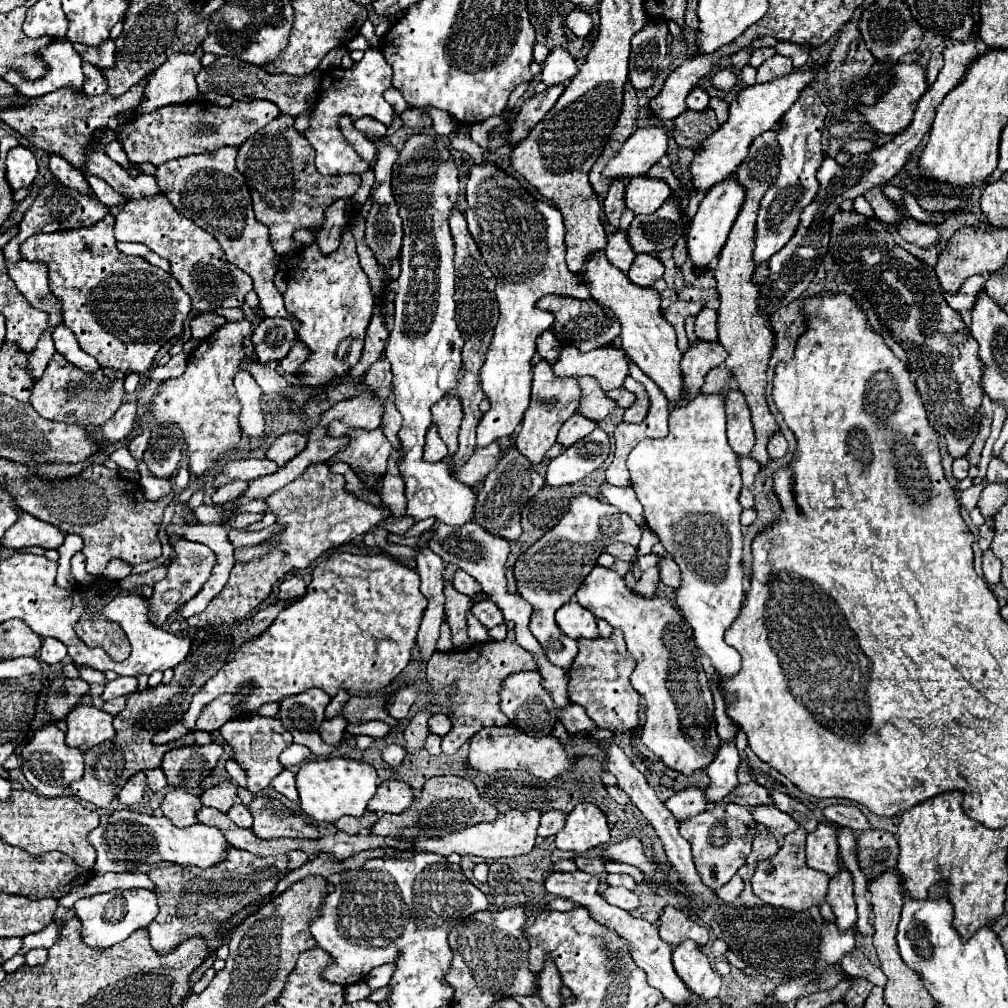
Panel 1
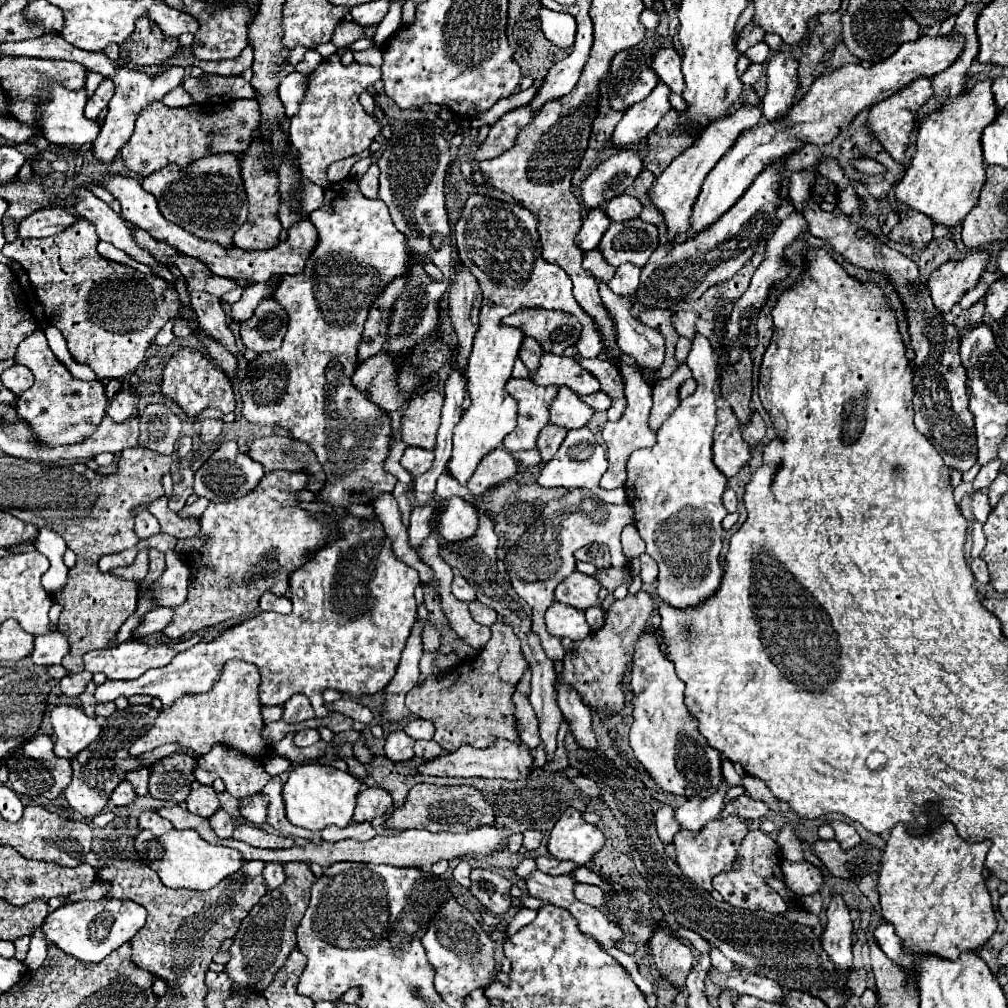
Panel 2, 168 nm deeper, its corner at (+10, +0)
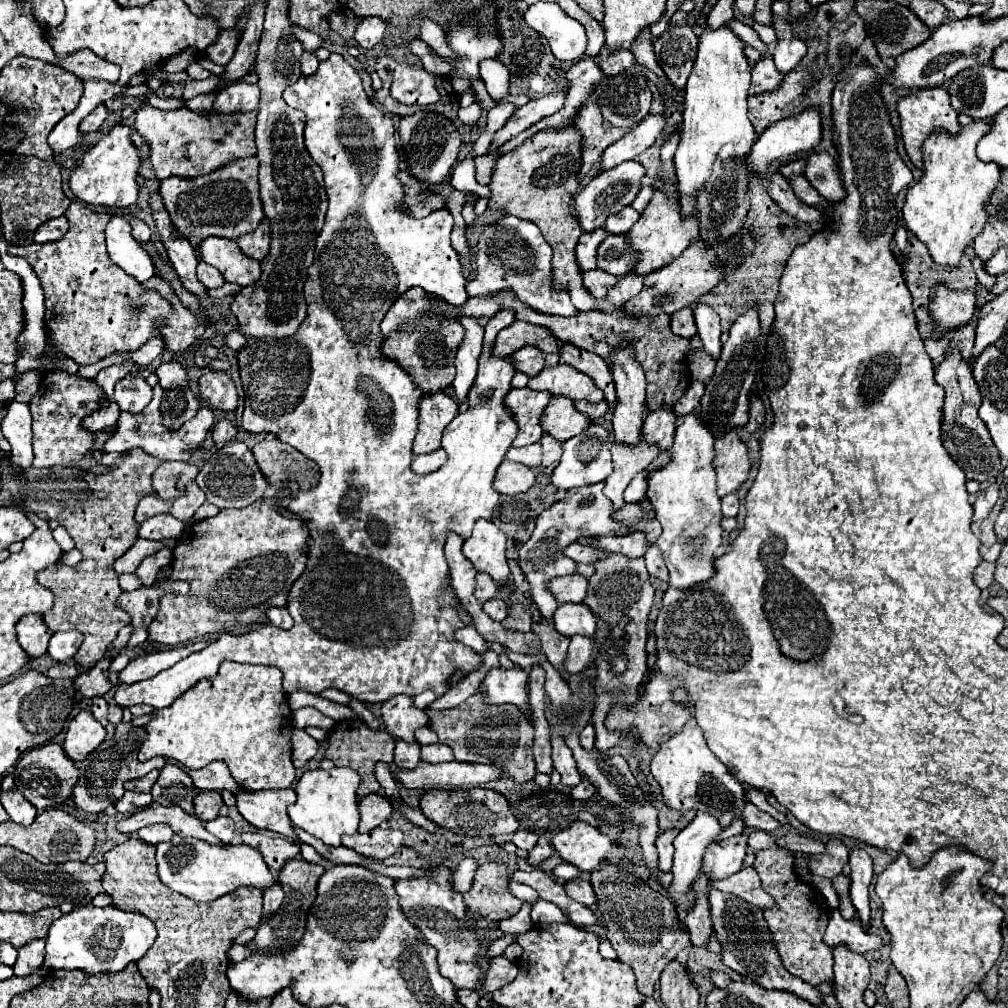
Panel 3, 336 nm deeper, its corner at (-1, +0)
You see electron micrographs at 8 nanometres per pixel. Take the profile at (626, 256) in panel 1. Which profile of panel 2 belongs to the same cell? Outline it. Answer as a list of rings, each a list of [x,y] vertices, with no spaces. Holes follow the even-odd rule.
[[[593,249],[593,251],[585,253],[583,267],[585,267],[585,271],[589,271],[597,279],[597,283],[607,283],[615,275],[615,269],[603,259],[599,249]]]

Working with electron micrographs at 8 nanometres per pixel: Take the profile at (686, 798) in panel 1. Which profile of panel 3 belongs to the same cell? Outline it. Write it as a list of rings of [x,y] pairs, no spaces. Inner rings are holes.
[[[668,829],[662,835],[658,835],[656,839],[656,847],[658,847],[658,857],[660,857],[660,869],[662,871],[670,871],[672,869],[672,855],[674,855],[674,837],[678,835],[678,829]]]

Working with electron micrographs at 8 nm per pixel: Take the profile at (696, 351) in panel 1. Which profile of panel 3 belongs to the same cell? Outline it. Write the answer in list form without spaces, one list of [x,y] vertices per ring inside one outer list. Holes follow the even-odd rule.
[[[664,405],[646,415],[642,425],[642,435],[648,443],[656,443],[660,449],[668,449],[674,439],[676,421],[678,421],[678,415],[674,413],[674,409]]]

